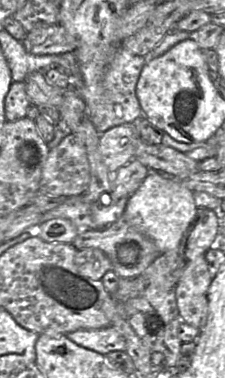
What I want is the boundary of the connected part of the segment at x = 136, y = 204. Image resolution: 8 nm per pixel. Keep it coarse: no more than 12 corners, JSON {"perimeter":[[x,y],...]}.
{"perimeter":[[150,171],[122,217],[160,253],[197,215],[181,180]]}

